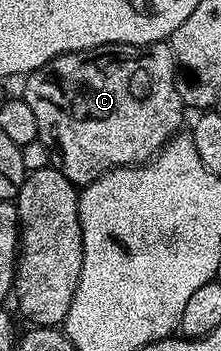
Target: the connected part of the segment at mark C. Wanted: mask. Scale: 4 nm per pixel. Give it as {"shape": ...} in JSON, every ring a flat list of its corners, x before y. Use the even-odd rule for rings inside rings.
{"shape":[[123,45,98,53,62,55,26,76,25,98,37,117,38,140,51,151,57,170,82,189,113,169,143,165,154,159,182,128,185,99,181,87,179,91,175,84,175,71,177,60,170,46,144,49]]}

